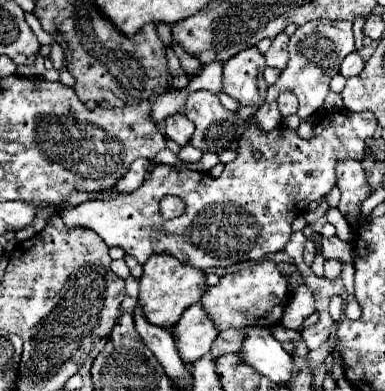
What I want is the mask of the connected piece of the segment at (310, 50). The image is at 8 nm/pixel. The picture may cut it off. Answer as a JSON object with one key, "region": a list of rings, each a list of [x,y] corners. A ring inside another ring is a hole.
{"region":[[[326,19],[308,21],[306,25],[298,27],[296,33],[290,37],[288,51],[290,51],[288,67],[282,71],[280,79],[268,88],[264,105],[254,115],[254,119],[258,119],[260,127],[264,127],[264,129],[272,129],[272,127],[280,125],[280,121],[282,121],[282,117],[278,117],[278,107],[276,107],[276,99],[282,91],[292,91],[298,97],[298,101],[300,101],[298,115],[302,121],[308,119],[318,107],[322,107],[322,103],[330,91],[328,89],[330,79],[338,73],[338,67],[344,61],[344,57],[354,51],[352,23],[350,21],[326,21]]]}

